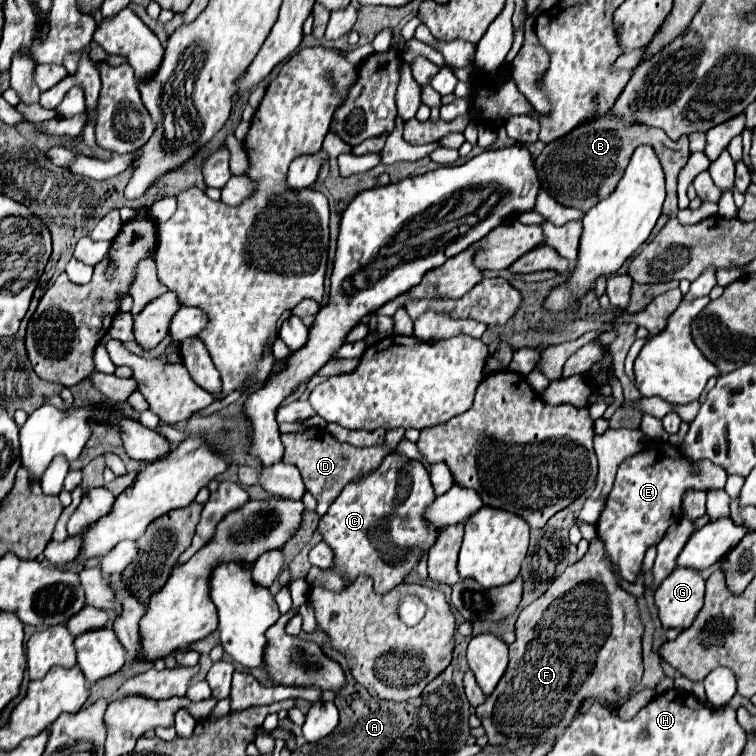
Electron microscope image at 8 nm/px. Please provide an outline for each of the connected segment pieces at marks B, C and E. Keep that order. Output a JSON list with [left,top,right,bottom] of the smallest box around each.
[[535,114,689,216],[307,454,437,594],[597,442,727,582]]

